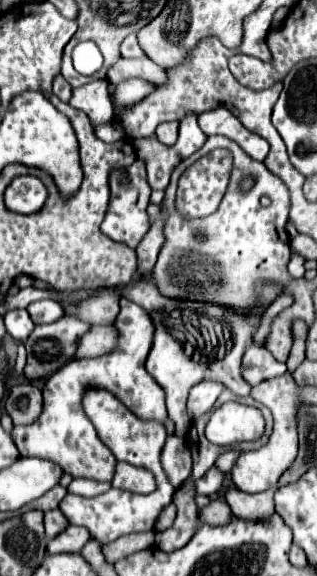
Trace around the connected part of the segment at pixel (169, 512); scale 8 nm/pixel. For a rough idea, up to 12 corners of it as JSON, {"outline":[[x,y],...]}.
{"outline":[[170,503],[154,525],[154,531],[166,531],[176,519],[176,505]]}

